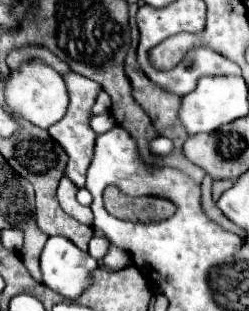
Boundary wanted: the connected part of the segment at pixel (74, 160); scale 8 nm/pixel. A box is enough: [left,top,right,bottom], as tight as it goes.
[49,71,103,187]

